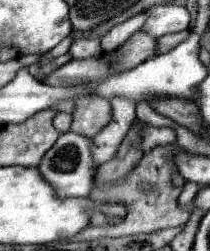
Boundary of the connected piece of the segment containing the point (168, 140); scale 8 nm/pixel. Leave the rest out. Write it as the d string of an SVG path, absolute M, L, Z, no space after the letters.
M147 126L143 128L143 152L147 152L149 148L155 148L155 146L167 146L167 144L173 144L177 140L177 134L173 128L153 128L153 126Z

